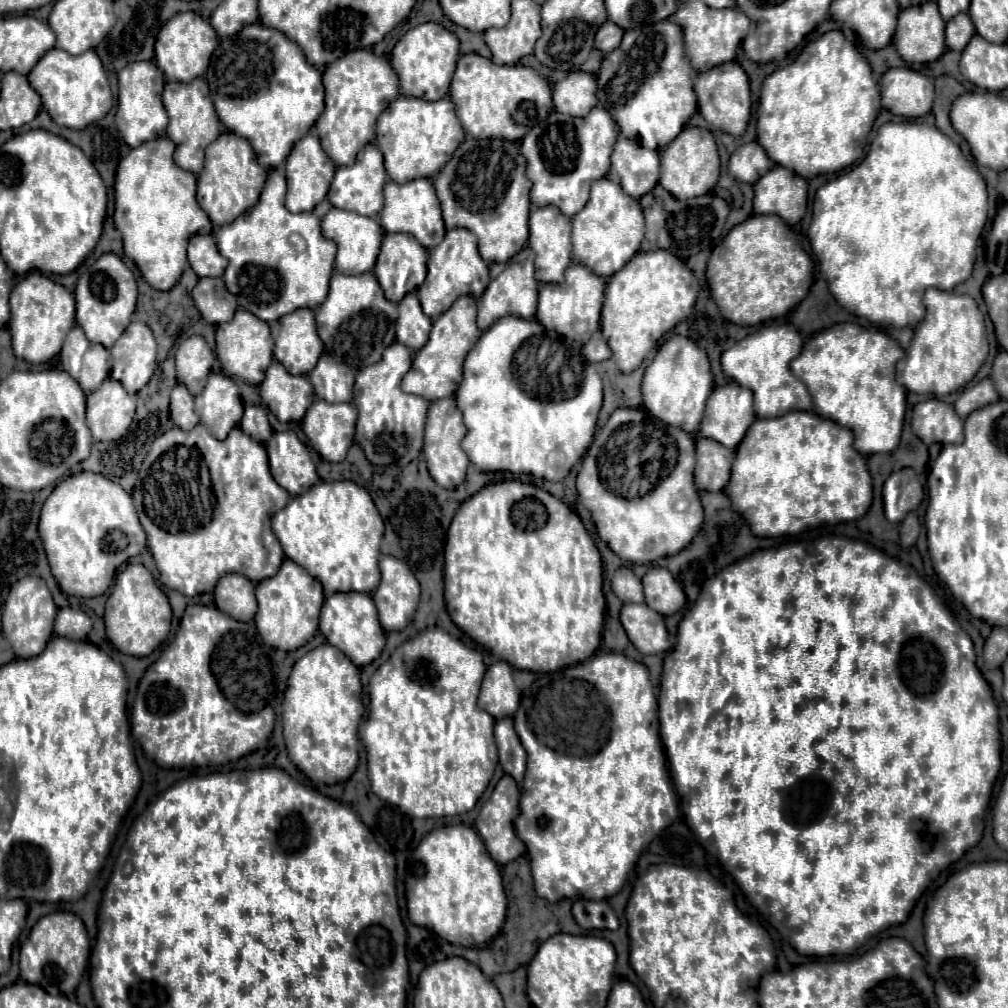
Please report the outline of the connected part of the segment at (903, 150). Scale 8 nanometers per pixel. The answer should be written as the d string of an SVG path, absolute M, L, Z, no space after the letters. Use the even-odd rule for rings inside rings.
M886 122L878 128L878 134L872 140L866 158L856 168L852 168L844 176L834 178L832 182L826 182L824 186L820 186L820 198L818 198L818 192L816 192L812 212L814 212L812 214L812 224L808 228L808 236L810 236L810 242L812 242L812 252L814 252L820 268L822 268L820 272L826 278L828 290L836 298L836 302L842 308L846 308L848 312L870 320L872 324L900 329L912 326L912 324L916 326L918 322L922 322L922 318L924 318L922 296L924 296L926 288L934 286L934 288L940 288L940 290L952 290L956 284L970 278L972 268L974 268L976 244L978 244L982 228L988 220L988 192L986 182L984 182L982 174L978 172L978 168L962 154L960 146L952 138L942 134L936 126L916 124L916 122L898 122L898 124L896 122Z

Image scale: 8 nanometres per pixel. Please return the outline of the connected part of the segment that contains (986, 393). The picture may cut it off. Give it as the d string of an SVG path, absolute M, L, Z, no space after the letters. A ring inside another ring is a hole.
M984 378L984 380L980 380L980 382L968 386L968 388L960 394L960 398L954 402L954 408L956 408L958 416L964 420L964 418L968 418L974 410L980 410L982 406L988 406L988 404L998 402L998 400L1000 400L1000 396L998 396L992 380L990 380L990 378Z

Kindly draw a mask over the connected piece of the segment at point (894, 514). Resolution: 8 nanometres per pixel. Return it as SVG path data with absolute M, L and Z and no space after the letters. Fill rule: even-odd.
M898 470L884 484L884 514L892 524L900 524L924 498L924 488L914 470Z

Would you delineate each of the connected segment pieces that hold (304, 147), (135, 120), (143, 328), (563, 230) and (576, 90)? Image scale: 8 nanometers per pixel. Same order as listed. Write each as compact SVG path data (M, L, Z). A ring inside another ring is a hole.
M308 134L302 140L298 140L286 160L286 180L288 180L286 208L290 212L314 210L314 206L326 198L326 190L330 190L330 178L334 178L334 172L336 172L336 164L330 162L330 158L322 150L314 134Z
M130 62L118 72L118 110L116 110L116 128L122 134L128 146L140 146L150 138L160 138L166 132L168 116L162 106L162 88L164 78L162 70L154 62Z
M132 320L110 352L114 358L110 376L122 382L130 394L142 390L156 370L156 340L152 330L144 322Z
M544 206L544 208L532 208L530 212L530 240L528 246L534 250L534 278L538 282L562 282L564 270L572 262L572 242L570 242L572 222L568 216L564 216L556 206Z
M570 72L554 86L554 106L566 116L586 116L598 102L596 90L596 78L592 74Z

